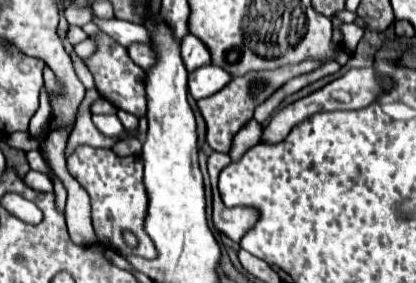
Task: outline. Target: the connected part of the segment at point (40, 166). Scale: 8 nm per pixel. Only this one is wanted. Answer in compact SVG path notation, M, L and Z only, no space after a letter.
M32 150L27 152L26 157L32 170L44 173L51 179L49 168L46 165L39 150Z

